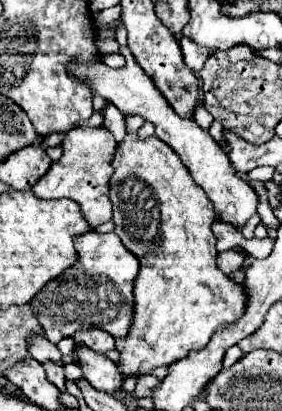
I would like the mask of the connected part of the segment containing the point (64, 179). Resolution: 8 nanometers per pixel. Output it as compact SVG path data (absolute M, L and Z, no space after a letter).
M104 127L72 129L70 133L66 133L66 137L62 141L64 155L56 163L50 165L50 169L46 171L42 181L38 181L34 185L34 189L30 189L30 191L40 199L62 199L62 197L66 197L66 199L76 201L80 205L84 219L90 223L92 229L96 229L98 225L112 219L108 185L110 185L110 177L114 171L112 159L114 159L116 145L118 143L114 141L112 133Z

